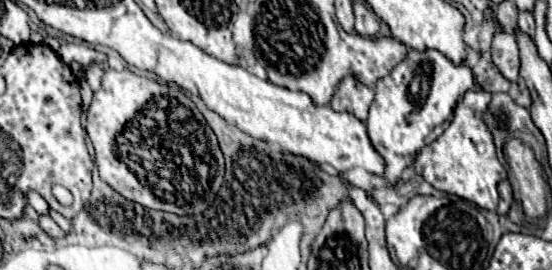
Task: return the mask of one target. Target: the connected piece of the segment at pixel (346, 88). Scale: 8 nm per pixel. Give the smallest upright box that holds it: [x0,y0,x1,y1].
[329,75,375,121]

